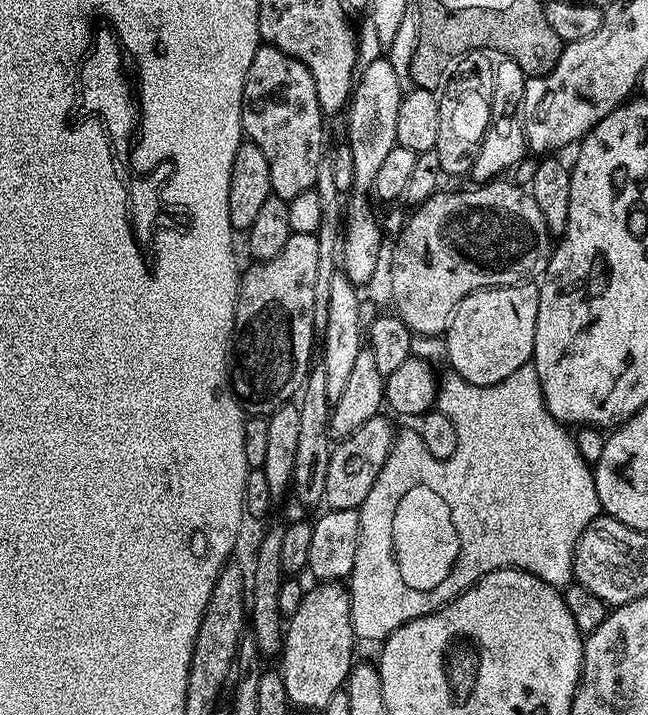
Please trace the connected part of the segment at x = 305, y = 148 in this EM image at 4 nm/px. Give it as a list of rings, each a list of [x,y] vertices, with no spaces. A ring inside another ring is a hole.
[[[261,43],[246,74],[242,126],[244,136],[266,154],[270,162],[272,195],[290,201],[316,187],[324,156],[324,123],[326,117],[318,106],[314,78],[298,58],[290,58],[273,44]]]

